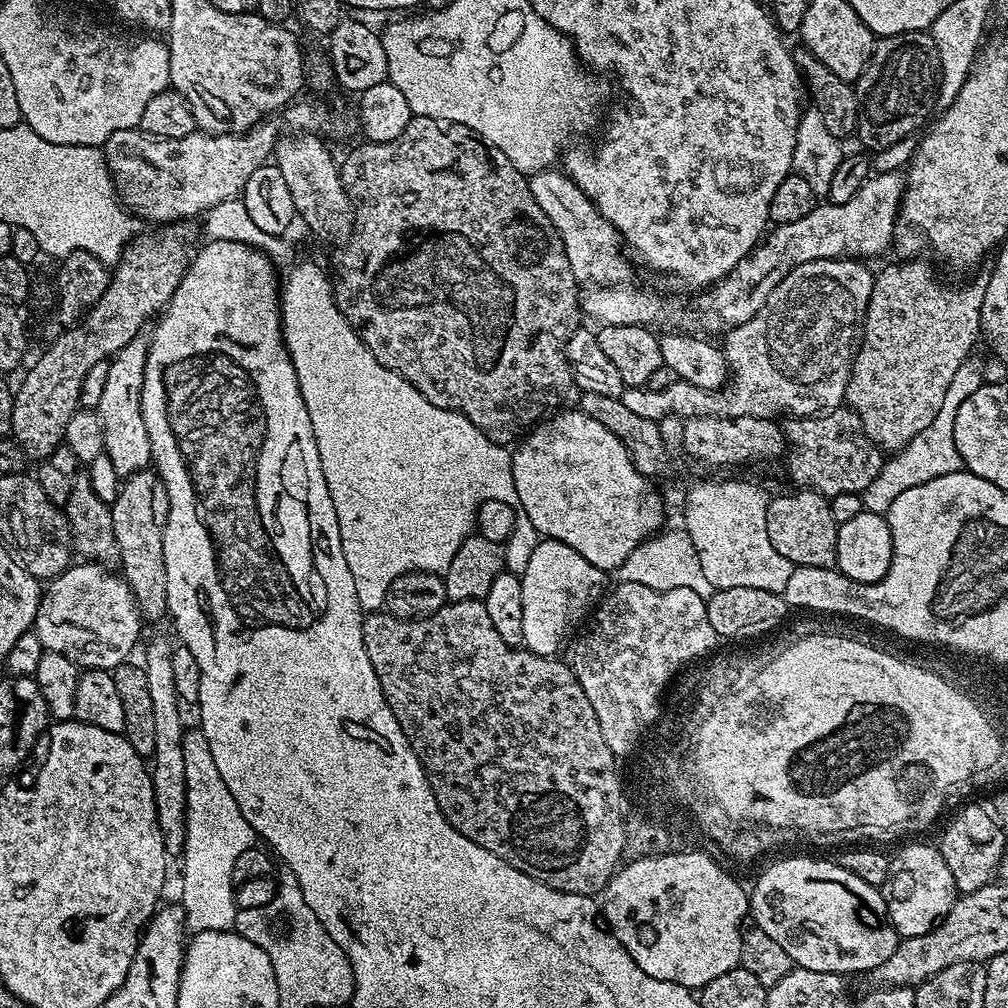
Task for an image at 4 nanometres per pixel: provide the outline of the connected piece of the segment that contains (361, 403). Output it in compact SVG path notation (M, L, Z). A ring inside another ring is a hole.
M323 267L316 271L316 300L296 300L296 316L288 316L288 312L280 312L280 323L284 345L294 366L294 374L298 374L298 386L302 390L302 402L306 402L306 410L310 414L310 426L314 430L314 442L318 446L318 458L322 462L322 474L326 478L326 486L330 490L330 498L334 502L334 514L338 514L338 530L342 538L342 554L346 558L346 566L350 566L350 574L354 574L354 590L358 594L358 602L365 613L384 608L386 590L394 578L406 575L407 572L430 572L443 574L450 566L451 559L458 553L459 547L468 536L473 535L476 528L476 509L482 502L497 500L503 504L516 504L514 490L514 474L512 473L512 452L505 445L496 444L486 438L460 412L451 412L449 408L434 406L410 382L406 382L398 374L391 372L358 338L358 334L346 322L334 299L334 288L330 276Z

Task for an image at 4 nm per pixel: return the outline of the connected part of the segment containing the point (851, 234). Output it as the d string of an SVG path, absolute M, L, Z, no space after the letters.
M899 171L877 172L868 177L865 184L858 190L858 194L854 194L854 198L850 198L850 202L842 202L841 204L820 202L817 203L814 210L810 210L810 214L806 214L806 218L798 218L798 222L775 225L763 237L762 242L748 253L746 258L738 261L734 266L734 270L727 272L721 280L717 280L715 284L703 291L696 303L688 300L685 304L667 304L662 297L654 292L642 292L638 288L628 288L626 284L592 286L582 296L583 315L587 319L589 316L590 319L597 320L595 323L600 326L605 324L613 324L614 326L634 326L635 324L656 326L659 320L669 320L672 323L669 325L685 330L690 334L700 330L696 328L702 328L710 332L722 328L724 328L723 330L731 330L738 327L739 324L750 322L750 318L754 318L754 314L758 314L758 310L762 310L770 290L774 290L776 283L791 268L796 268L799 264L805 264L811 260L868 258L864 256L876 256L879 252L884 252L887 248L890 248L896 235L896 218L900 214L900 200L904 197L905 187L905 177Z

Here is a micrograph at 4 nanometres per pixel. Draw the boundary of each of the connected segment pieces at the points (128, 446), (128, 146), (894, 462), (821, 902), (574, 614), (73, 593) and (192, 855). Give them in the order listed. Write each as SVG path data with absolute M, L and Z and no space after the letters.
M138 335L108 360L106 386L94 409L102 422L104 455L110 458L114 470L122 478L133 476L135 472L143 472L152 464L150 434L146 434L146 418L142 418L142 388L149 343L147 335Z
M261 122L255 128L251 128L249 132L239 132L236 136L209 136L208 133L197 130L191 132L186 138L178 138L177 140L158 140L154 136L148 136L141 132L139 127L127 128L126 130L118 130L114 134L110 134L108 141L102 145L102 151L104 153L104 161L108 163L108 169L112 171L112 179L116 181L116 191L121 201L141 221L153 220L156 223L153 225L167 226L173 222L188 222L191 216L203 217L211 208L217 208L219 204L227 200L235 200L243 193L246 182L250 182L250 174L254 174L254 170L258 170L263 164L269 163L270 157L273 155L273 148L276 147L278 133L276 134L275 126L268 123L272 122Z
M972 362L958 366L958 371L950 382L950 390L946 390L946 398L942 398L942 410L934 414L934 422L930 422L930 426L926 426L926 430L922 430L922 434L915 436L906 447L885 459L878 478L874 478L874 482L870 482L868 489L862 493L863 507L867 511L886 514L894 498L898 498L898 494L905 490L910 490L910 486L922 486L934 478L942 478L964 468L958 446L954 446L954 418L958 414L958 406L962 406L962 402L966 402L966 398L970 398L970 394L974 394L981 383L982 372L979 367L976 369Z
M788 856L785 860L774 861L750 888L750 920L755 927L770 934L786 954L790 954L795 967L815 972L870 974L896 952L898 943L894 926L888 920L883 891L862 882L858 874L842 870L832 858L811 860L808 856Z
M547 538L539 542L541 544L529 554L520 576L523 647L539 656L556 658L561 655L564 643L566 648L573 639L572 631L581 627L580 619L599 602L600 595L601 600L605 595L606 574L594 566L594 562L586 562L578 550L570 550L570 546L562 542Z
M76 562L51 581L43 589L36 611L34 631L43 651L66 654L78 662L81 669L102 668L111 670L125 663L140 636L142 617L136 607L136 599L123 575L107 572L100 562Z
M191 730L185 731L184 741L182 742L182 754L186 762L186 812L182 816L182 822L184 822L184 832L182 831L182 857L184 856L184 861L180 864L180 897L178 897L178 900L184 910L184 923L193 933L205 932L206 930L230 932L238 924L236 919L236 893L232 879L234 861L242 854L242 850L250 850L254 847L254 841L257 839L256 831L252 829L250 822L246 822L246 818L242 818L242 810L238 810L238 802L234 802L234 794L230 794L226 782L222 782L222 774L218 774L218 766L214 766L214 754L210 754L210 742L206 742L203 732L199 730L193 730L193 732Z

